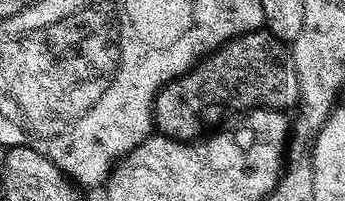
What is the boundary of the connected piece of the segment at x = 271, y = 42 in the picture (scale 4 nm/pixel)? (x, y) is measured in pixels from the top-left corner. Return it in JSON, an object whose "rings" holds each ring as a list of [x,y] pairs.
{"rings":[[[262,28],[260,30],[248,30],[247,33],[241,34],[238,38],[233,38],[219,49],[213,51],[211,54],[205,55],[197,65],[190,68],[186,74],[181,75],[180,78],[172,78],[167,85],[161,87],[157,92],[156,98],[153,99],[153,124],[156,133],[163,134],[167,138],[175,138],[178,142],[192,142],[198,137],[197,122],[201,122],[204,118],[213,118],[217,114],[217,106],[222,106],[225,110],[237,110],[236,112],[248,112],[251,110],[280,110],[282,112],[288,111],[288,106],[291,108],[298,105],[298,94],[296,88],[296,76],[293,71],[293,66],[290,62],[290,56],[286,51],[286,47],[282,45],[273,34],[268,34],[268,29]]]}

